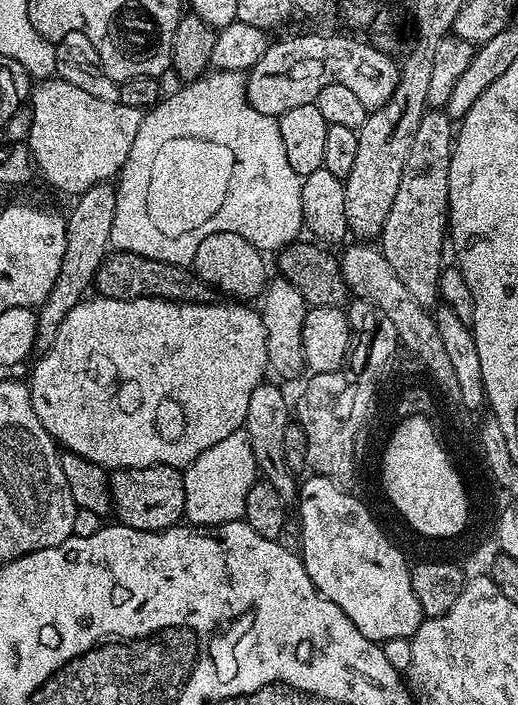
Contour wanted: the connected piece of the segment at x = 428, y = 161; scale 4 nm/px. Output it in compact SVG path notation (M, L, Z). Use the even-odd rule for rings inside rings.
M425 111L422 122L418 122L418 134L414 134L414 146L406 157L406 167L402 169L402 182L398 182L398 195L390 214L386 214L384 228L378 237L378 247L384 253L386 262L394 266L394 274L402 278L406 290L422 307L432 310L440 300L440 274L445 267L446 233L448 232L448 179L450 178L450 158L454 143L454 122L447 111Z

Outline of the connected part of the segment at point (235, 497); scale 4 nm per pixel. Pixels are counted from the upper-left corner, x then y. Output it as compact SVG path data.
M241 430L222 438L222 442L202 450L192 464L183 469L186 506L184 520L192 526L215 526L243 520L246 494L258 479L254 450L250 448L248 433Z

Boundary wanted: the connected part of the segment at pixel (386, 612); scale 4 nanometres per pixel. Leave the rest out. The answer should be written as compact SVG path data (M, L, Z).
M309 475L309 480L299 485L298 505L300 504L300 548L298 555L304 561L306 574L310 574L310 582L366 638L383 642L390 638L409 639L420 628L425 614L418 602L418 594L414 594L412 585L412 570L409 561L404 561L404 556L388 541L388 536L376 525L372 512L356 496L351 496L336 481L325 476Z

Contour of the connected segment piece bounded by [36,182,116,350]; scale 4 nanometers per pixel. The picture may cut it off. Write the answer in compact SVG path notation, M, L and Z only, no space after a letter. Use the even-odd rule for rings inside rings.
M105 182L90 186L86 191L79 193L75 197L76 205L72 208L72 213L67 213L64 229L66 230L66 254L62 254L62 270L50 290L50 294L45 298L44 303L39 305L36 312L36 343L41 349L46 350L54 342L58 334L58 326L66 314L74 305L80 303L87 288L93 287L96 279L96 271L104 261L104 257L109 255L112 239L110 238L110 226L114 226L114 206L116 205L116 189L111 183Z

